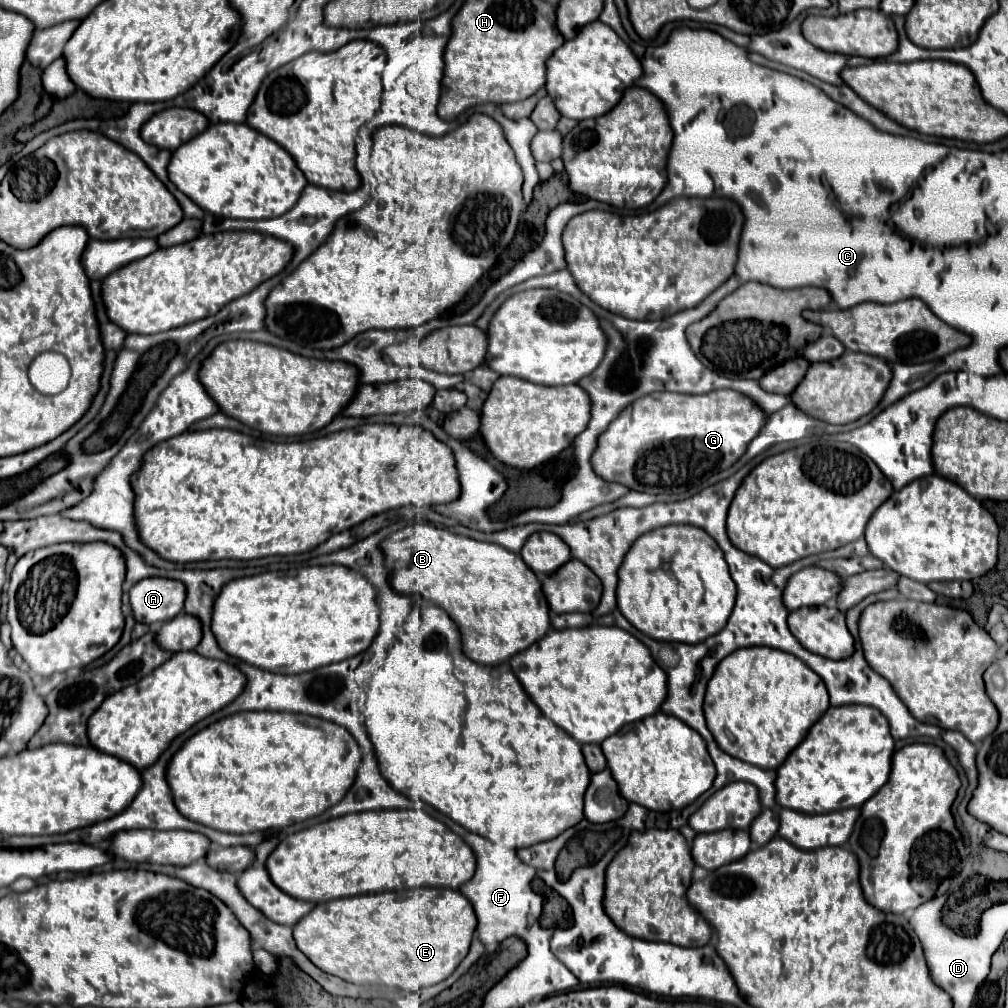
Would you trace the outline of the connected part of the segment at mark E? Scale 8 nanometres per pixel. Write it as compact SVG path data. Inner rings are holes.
M418 887L418 889L402 889L400 893L396 891L386 891L386 893L370 893L370 895L354 895L354 897L342 897L342 899L334 899L334 901L326 901L326 903L318 903L306 917L302 917L302 921L298 921L294 925L294 939L296 939L296 947L322 971L328 971L330 975L338 975L340 979L348 981L348 983L360 983L360 985L386 985L386 987L398 987L404 991L420 991L422 987L430 987L436 985L444 979L448 979L454 969L458 967L458 963L468 955L470 943L472 943L472 935L476 929L476 915L472 909L472 903L454 889L444 889L444 887Z

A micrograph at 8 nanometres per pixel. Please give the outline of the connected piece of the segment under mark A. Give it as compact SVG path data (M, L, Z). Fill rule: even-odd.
M148 577L130 589L130 605L136 621L162 623L184 611L186 585L166 577Z

